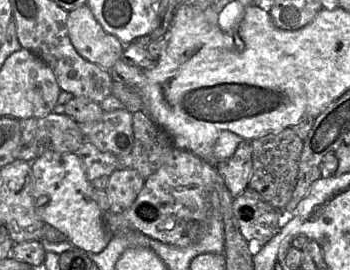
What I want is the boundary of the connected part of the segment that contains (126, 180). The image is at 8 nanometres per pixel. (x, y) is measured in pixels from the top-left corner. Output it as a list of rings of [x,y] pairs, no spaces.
[[[133,168],[115,170],[109,176],[106,189],[111,202],[109,211],[122,213],[130,208],[143,189],[145,181]]]

